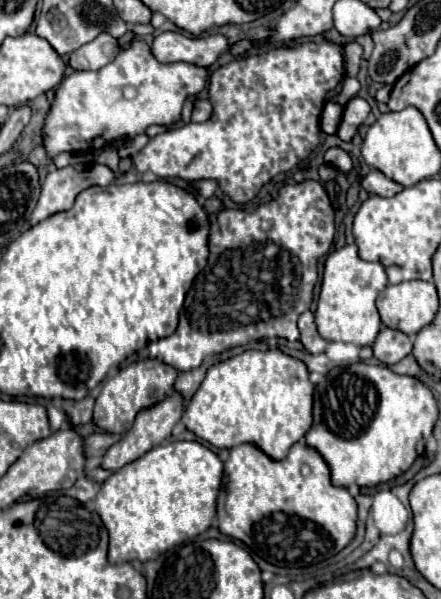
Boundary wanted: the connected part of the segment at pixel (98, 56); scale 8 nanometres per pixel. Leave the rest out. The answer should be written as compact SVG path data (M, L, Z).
M103 32L93 42L77 48L69 56L69 66L73 70L97 70L97 68L109 64L117 54L119 54L117 40Z

